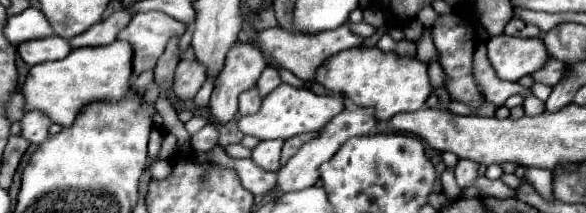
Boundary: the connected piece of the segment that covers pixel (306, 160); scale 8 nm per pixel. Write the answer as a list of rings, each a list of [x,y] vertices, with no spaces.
[[[357,108],[357,110],[343,110],[341,114],[337,114],[333,120],[329,120],[325,124],[325,128],[321,130],[321,134],[317,138],[313,138],[311,142],[303,144],[301,150],[289,158],[289,162],[285,166],[279,168],[277,172],[277,190],[287,194],[287,192],[297,192],[297,190],[305,190],[313,184],[319,182],[319,168],[323,162],[331,160],[333,154],[353,136],[363,136],[369,134],[371,128],[377,124],[375,120],[375,112],[373,108]]]

